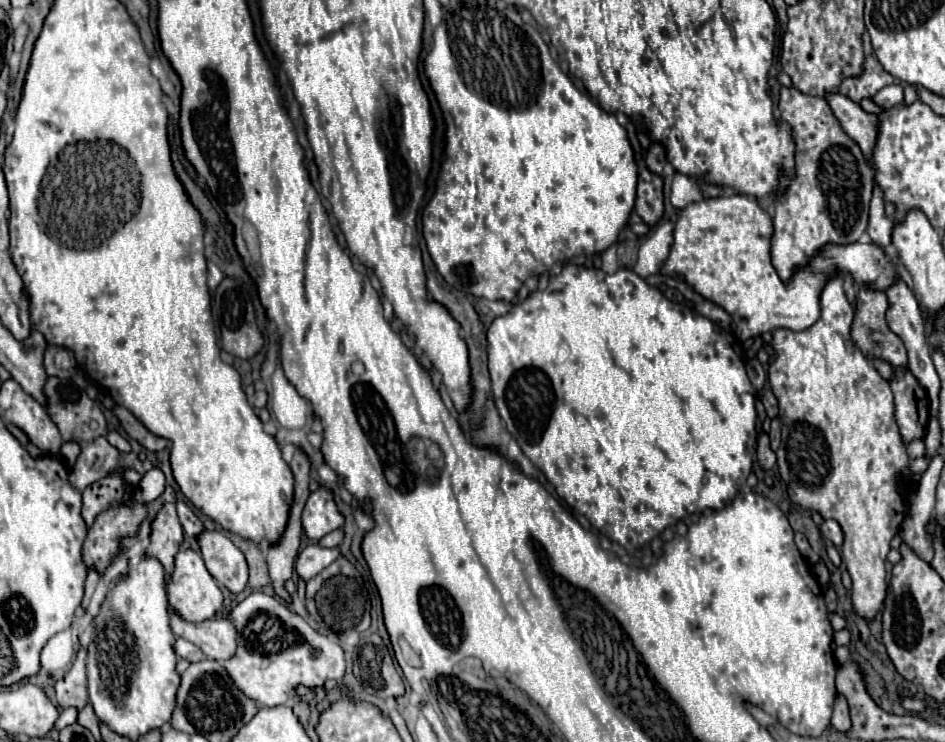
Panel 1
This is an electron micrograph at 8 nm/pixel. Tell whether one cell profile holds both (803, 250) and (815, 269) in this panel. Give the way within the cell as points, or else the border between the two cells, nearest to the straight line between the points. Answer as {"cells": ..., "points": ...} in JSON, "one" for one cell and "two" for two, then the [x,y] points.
{"cells":"two","points":[[789,279],[792,277],[795,267],[807,264],[810,258],[822,246],[831,243]]}

